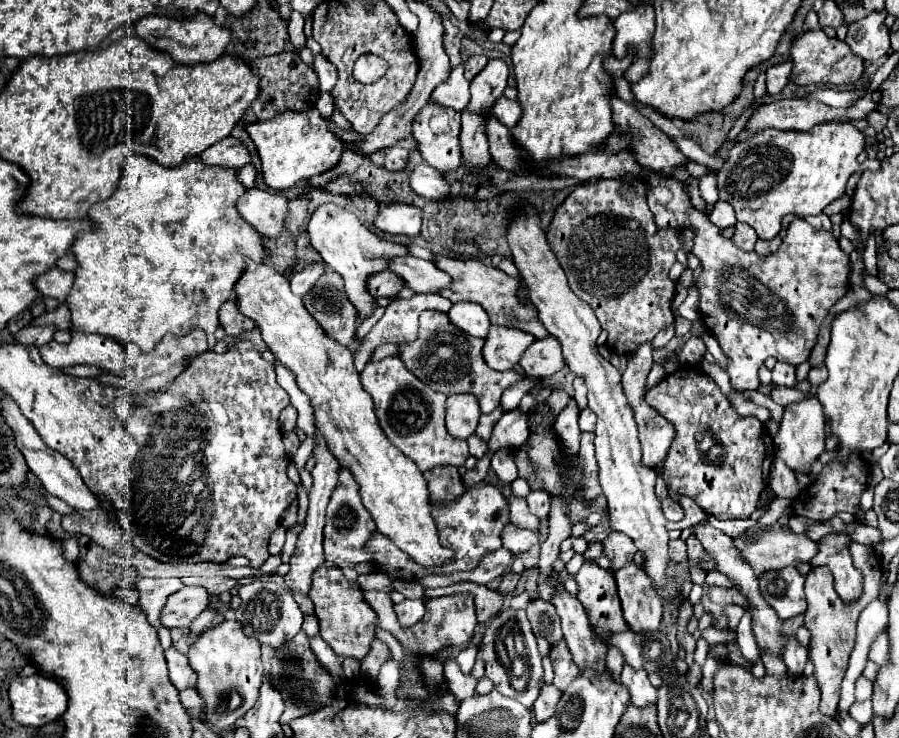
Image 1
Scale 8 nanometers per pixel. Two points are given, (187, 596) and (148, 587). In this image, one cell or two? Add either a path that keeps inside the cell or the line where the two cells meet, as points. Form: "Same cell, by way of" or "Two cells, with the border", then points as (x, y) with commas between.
Two cells, with the border (162, 627), (160, 625), (160, 615), (162, 614), (164, 603), (167, 601), (167, 598), (171, 594), (174, 594), (177, 590), (183, 588), (184, 585)

